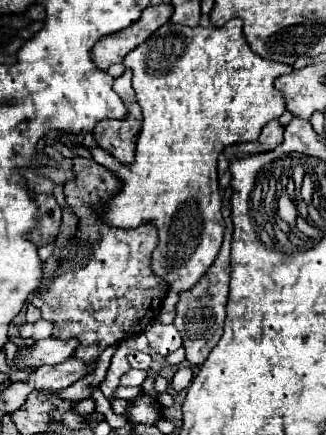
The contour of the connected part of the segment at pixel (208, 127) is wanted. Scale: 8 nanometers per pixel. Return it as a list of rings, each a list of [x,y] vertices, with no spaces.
[[[231,19],[223,27],[187,27],[165,23],[145,43],[135,47],[123,61],[133,71],[133,89],[137,103],[143,109],[143,127],[137,139],[133,165],[121,165],[107,151],[91,149],[97,163],[111,169],[121,181],[121,193],[111,199],[101,211],[103,221],[113,227],[139,227],[153,223],[159,229],[159,247],[153,251],[153,271],[163,277],[177,293],[191,289],[201,275],[215,261],[223,243],[223,215],[221,195],[217,183],[217,155],[225,145],[255,141],[265,123],[277,119],[285,111],[285,97],[277,93],[275,79],[293,71],[291,65],[273,63],[251,51],[245,35],[243,21]]]

